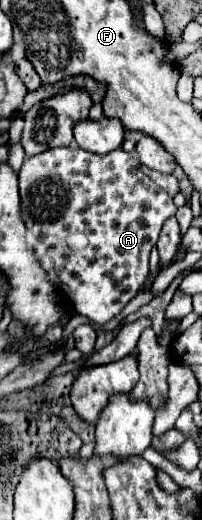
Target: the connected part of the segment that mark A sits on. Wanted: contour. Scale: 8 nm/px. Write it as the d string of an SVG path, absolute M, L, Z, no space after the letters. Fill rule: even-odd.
M51 148L25 158L19 170L19 194L35 260L43 270L55 272L55 284L65 300L97 324L109 322L143 288L151 248L163 222L177 212L173 198L121 148L105 156L81 148Z

